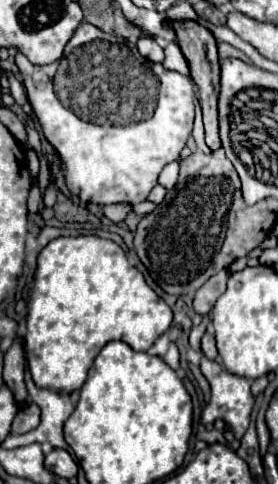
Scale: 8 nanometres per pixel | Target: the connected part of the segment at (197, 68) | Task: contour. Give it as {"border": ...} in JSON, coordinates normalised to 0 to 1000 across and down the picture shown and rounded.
{"border":[[[655,41],[647,50],[626,50],[626,58],[633,58],[633,87],[683,140],[683,161],[712,178],[712,202],[719,202],[734,269],[741,269],[741,298],[763,314],[777,314],[791,306],[784,227],[777,227],[777,207],[784,207],[784,186],[791,186],[791,132],[784,132],[784,107],[777,107],[777,79],[763,74],[763,66],[748,58],[734,58],[705,41]]]}

